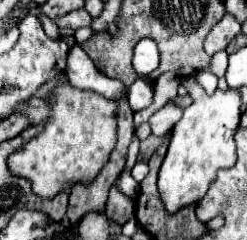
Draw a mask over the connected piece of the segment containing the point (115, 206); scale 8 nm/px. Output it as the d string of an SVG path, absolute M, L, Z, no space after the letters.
M119 178L113 182L113 186L109 190L107 216L119 224L125 224L129 218L135 218L135 200L125 196L117 184L119 184Z

